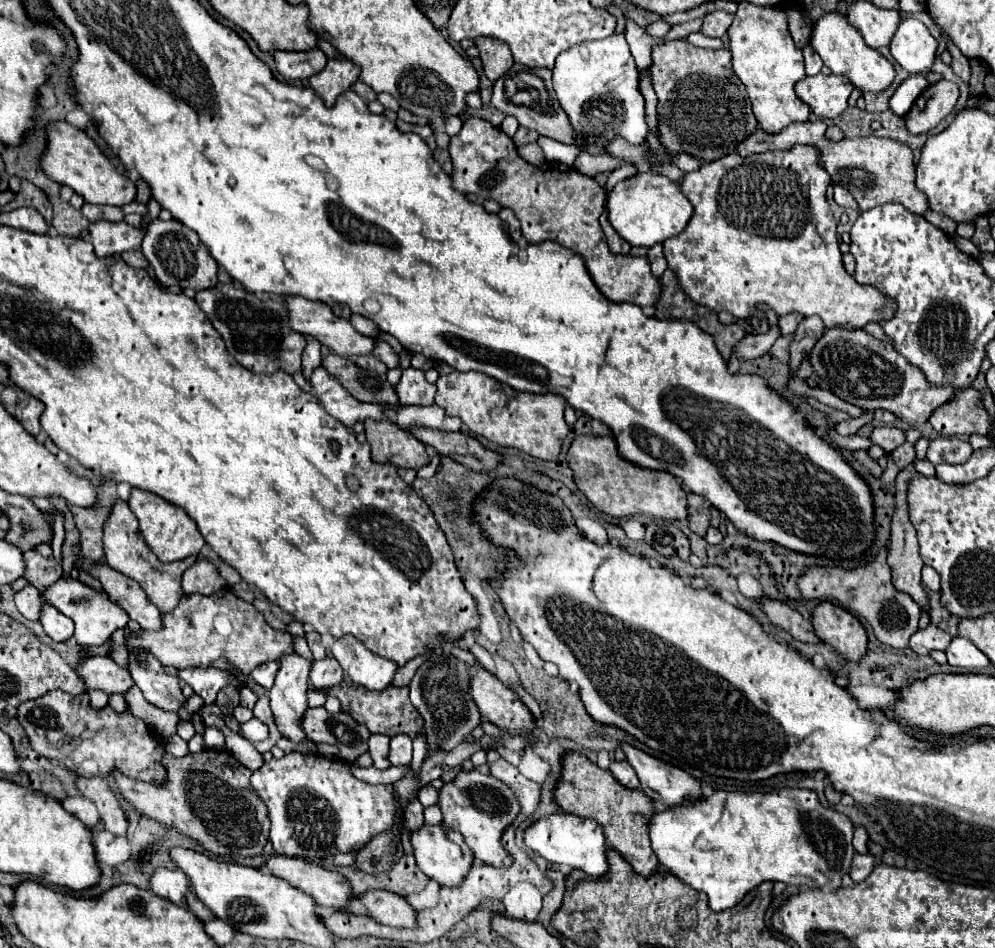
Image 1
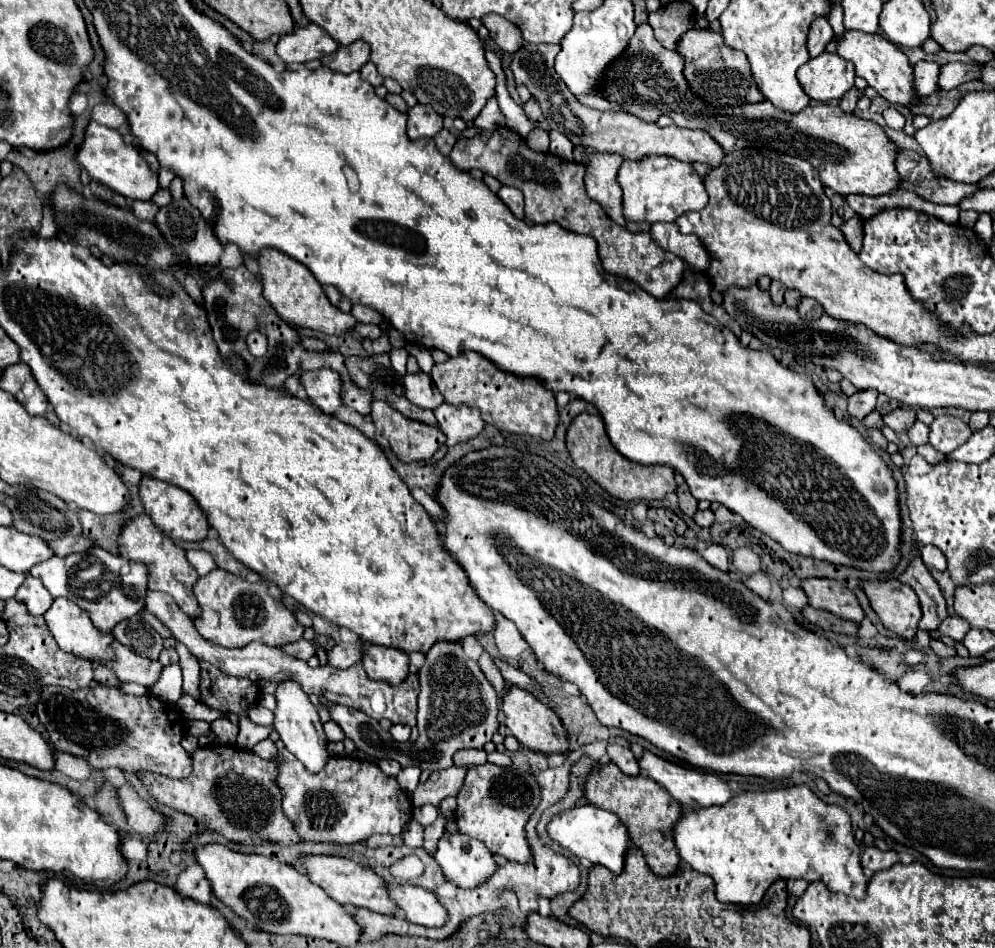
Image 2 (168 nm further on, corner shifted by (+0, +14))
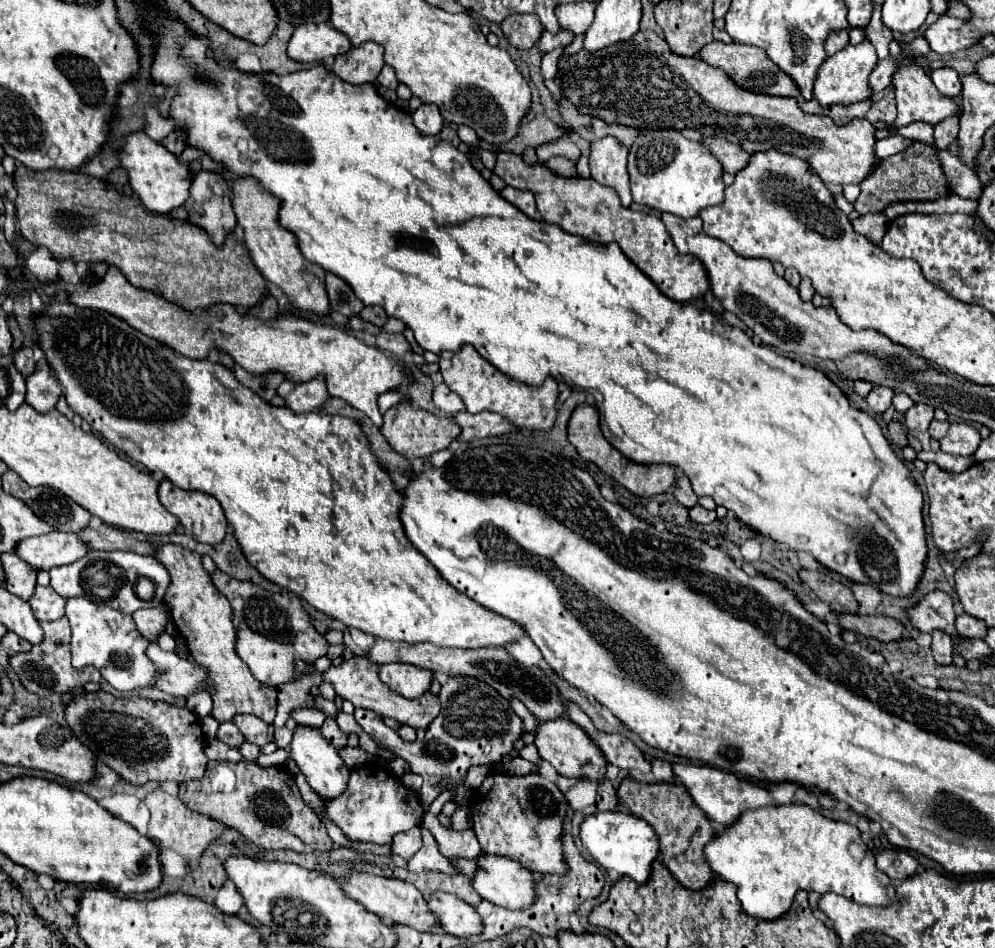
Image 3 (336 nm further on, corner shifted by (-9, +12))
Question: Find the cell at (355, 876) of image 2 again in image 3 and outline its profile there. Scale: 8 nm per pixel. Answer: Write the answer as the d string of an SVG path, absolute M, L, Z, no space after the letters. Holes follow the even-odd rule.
M351 872L343 882L341 882L341 890L345 892L345 896L349 896L351 900L359 902L365 910L377 914L379 918L387 920L387 922L397 922L397 924L405 924L411 926L415 930L431 930L431 926L437 924L435 916L429 912L423 894L407 882L401 882L397 878L381 878L375 874L367 874L367 872Z

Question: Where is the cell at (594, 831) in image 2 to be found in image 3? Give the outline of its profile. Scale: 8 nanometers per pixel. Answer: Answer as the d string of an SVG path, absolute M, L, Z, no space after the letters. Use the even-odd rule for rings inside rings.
M607 810L587 816L581 824L579 838L583 848L593 856L597 864L601 864L605 870L615 870L621 876L629 876L637 884L643 884L645 878L649 878L651 862L659 854L659 844L653 828L645 820L621 810Z

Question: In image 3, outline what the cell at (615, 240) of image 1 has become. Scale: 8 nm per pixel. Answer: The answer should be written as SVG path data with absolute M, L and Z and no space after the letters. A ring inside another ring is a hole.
M607 136L605 140L593 142L589 166L591 178L595 178L603 186L613 188L621 198L621 204L629 206L633 202L627 174L627 152L625 148L621 148L621 144L617 144L617 140Z

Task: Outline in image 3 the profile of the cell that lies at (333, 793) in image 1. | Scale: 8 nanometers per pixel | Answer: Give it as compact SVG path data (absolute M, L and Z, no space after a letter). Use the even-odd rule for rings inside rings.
M363 766L351 770L351 780L347 790L339 798L331 798L323 802L325 816L343 830L343 834L351 842L371 842L371 844L391 844L393 836L399 832L407 832L421 824L423 808L419 796L405 788L393 774L389 774L383 766Z

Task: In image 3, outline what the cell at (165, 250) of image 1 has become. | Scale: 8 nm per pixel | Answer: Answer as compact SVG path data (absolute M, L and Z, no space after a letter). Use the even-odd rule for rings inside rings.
M201 170L195 176L195 180L191 182L189 198L183 204L183 208L187 210L187 222L189 224L197 224L199 228L203 228L209 234L209 238L213 240L215 246L223 246L227 236L231 234L231 230L237 224L235 212L233 212L233 204L231 204L229 184L219 172L205 172L205 170Z

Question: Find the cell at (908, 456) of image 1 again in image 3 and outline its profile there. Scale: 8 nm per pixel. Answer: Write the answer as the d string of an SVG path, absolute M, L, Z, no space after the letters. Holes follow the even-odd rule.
M933 420L931 424L929 424L929 434L931 434L931 438L935 438L935 440L941 440L945 434L947 434L947 428L949 428L949 422L937 422L937 420Z

